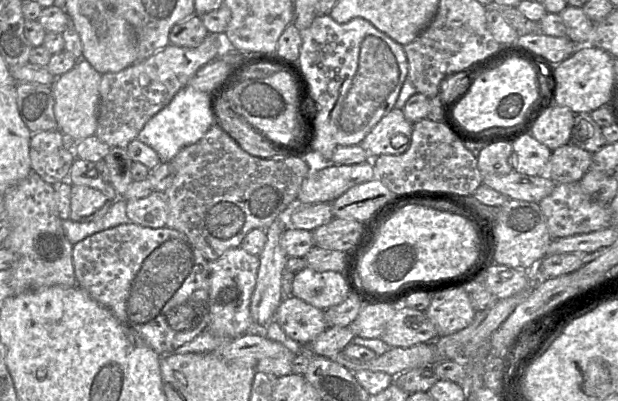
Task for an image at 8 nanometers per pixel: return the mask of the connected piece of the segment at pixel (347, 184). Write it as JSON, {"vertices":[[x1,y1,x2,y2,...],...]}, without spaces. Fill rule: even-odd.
{"vertices":[[372,161,353,165,330,164,303,180,296,203,332,203,351,187,375,178]]}

